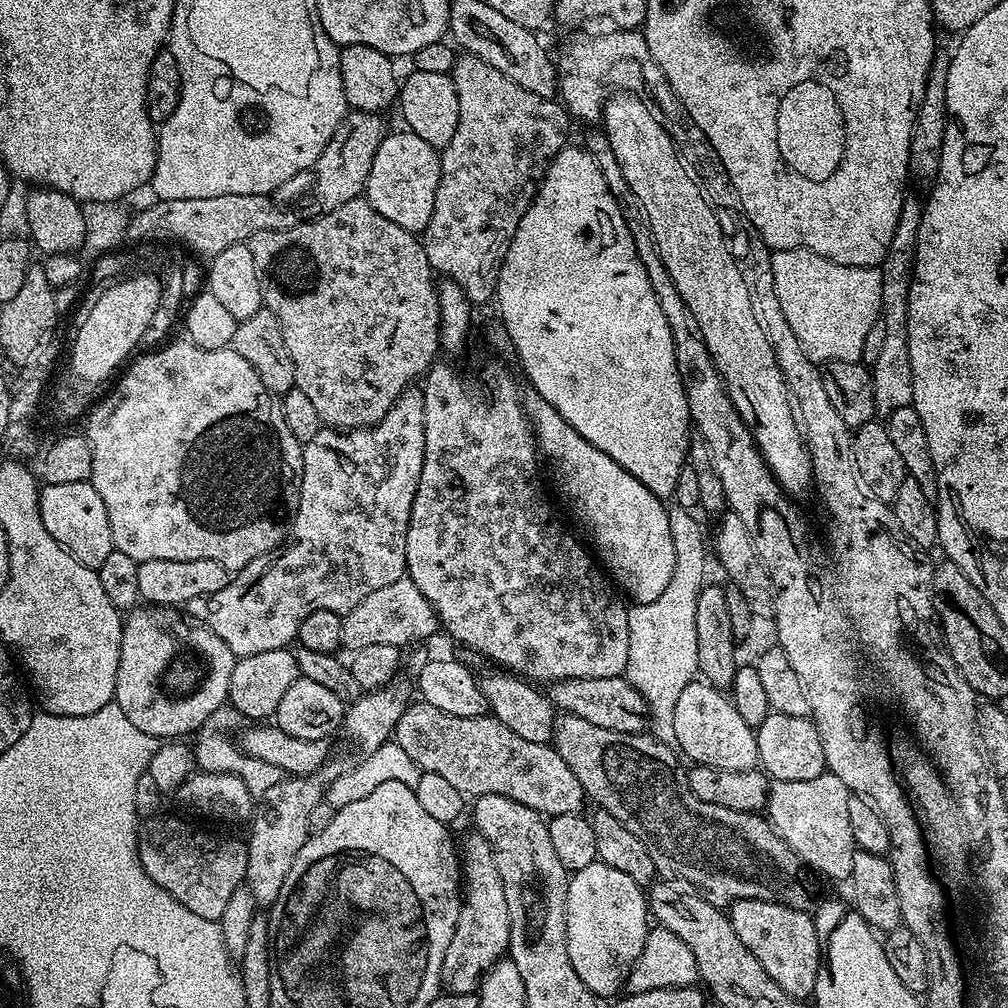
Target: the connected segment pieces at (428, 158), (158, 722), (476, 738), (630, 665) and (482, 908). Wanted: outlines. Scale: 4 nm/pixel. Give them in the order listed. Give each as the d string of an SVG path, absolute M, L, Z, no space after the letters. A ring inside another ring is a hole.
M401 130L389 131L385 135L382 146L378 146L378 154L374 154L374 166L370 166L370 178L366 189L366 199L382 218L390 218L390 222L402 226L402 230L413 234L423 233L430 222L430 214L434 214L434 194L438 194L438 178L440 177L440 152L430 147L418 134Z
M137 606L127 613L126 619L123 621L124 629L122 630L122 646L118 658L118 682L116 683L114 703L122 710L122 714L126 714L126 718L130 718L130 722L134 722L134 726L138 726L138 730L146 730L146 734L157 738L184 738L187 732L195 733L205 727L210 714L214 714L214 710L225 707L230 690L230 674L238 659L230 650L230 646L226 646L226 642L222 642L222 638L218 638L218 634L214 634L199 622L193 622L191 619L189 619L190 621L183 620L178 613L176 608Z
M412 702L402 718L398 718L394 742L402 746L402 750L406 750L410 758L414 758L421 772L447 778L466 798L502 794L506 798L514 798L514 802L522 802L522 806L530 806L530 810L545 818L580 812L583 804L586 804L582 782L574 778L574 770L570 770L570 766L562 762L562 754L558 754L551 743L526 742L526 738L514 734L510 726L502 726L502 722L498 722L498 718L491 714L458 718L458 714L446 714L446 710L434 710L434 706L429 704Z
M672 502L667 505L670 518L670 539L674 542L674 574L666 590L659 598L645 604L633 603L628 608L630 626L630 650L624 676L632 688L642 694L648 704L650 728L657 740L669 746L675 745L674 706L682 690L697 679L698 630L694 613L698 607L698 594L704 589L710 560L710 544L704 541L704 528L696 521L695 511Z
M469 830L464 841L458 844L458 863L462 873L462 903L458 914L458 926L446 958L442 958L440 983L449 993L475 993L484 975L508 951L510 942L510 910L506 906L506 890L502 890L502 874L494 866L494 850L482 834Z

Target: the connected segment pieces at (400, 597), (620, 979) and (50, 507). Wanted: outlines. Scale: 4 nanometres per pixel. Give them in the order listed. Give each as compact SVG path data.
M407 578L398 582L390 582L390 586L382 586L382 590L374 590L374 594L366 594L358 606L343 613L342 645L349 648L349 653L366 650L366 646L394 646L403 649L404 644L414 644L418 640L428 640L438 632L438 621L434 606Z
M597 862L571 873L566 910L570 962L574 970L578 970L578 978L582 978L582 982L592 991L593 996L615 997L625 987L628 972L636 965L638 954L642 954L642 946L648 937L650 909L645 889L638 882L634 882L634 878L622 874L622 870L614 870L614 866Z
M69 482L59 486L44 484L40 489L40 513L42 526L46 526L50 538L88 568L100 569L102 562L106 562L106 554L114 550L106 502L102 502L91 482Z

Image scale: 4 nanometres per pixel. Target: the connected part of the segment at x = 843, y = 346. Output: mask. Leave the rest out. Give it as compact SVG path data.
M805 248L775 250L771 253L771 258L774 294L778 298L778 306L782 306L782 314L786 314L786 322L790 322L790 330L794 330L794 338L798 338L804 353L814 362L859 361L868 344L872 327L876 328L881 319L882 274L879 267L842 266Z

